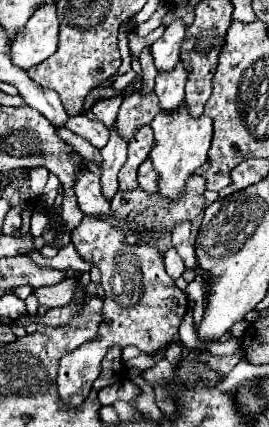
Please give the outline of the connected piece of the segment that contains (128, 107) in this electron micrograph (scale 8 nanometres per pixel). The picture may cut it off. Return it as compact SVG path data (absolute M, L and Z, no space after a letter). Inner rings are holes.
M133 92L123 98L123 104L119 108L117 116L117 126L119 134L125 136L127 140L133 138L137 128L141 124L151 124L151 120L161 112L159 102L155 100L155 94L151 96L139 96L139 92Z

